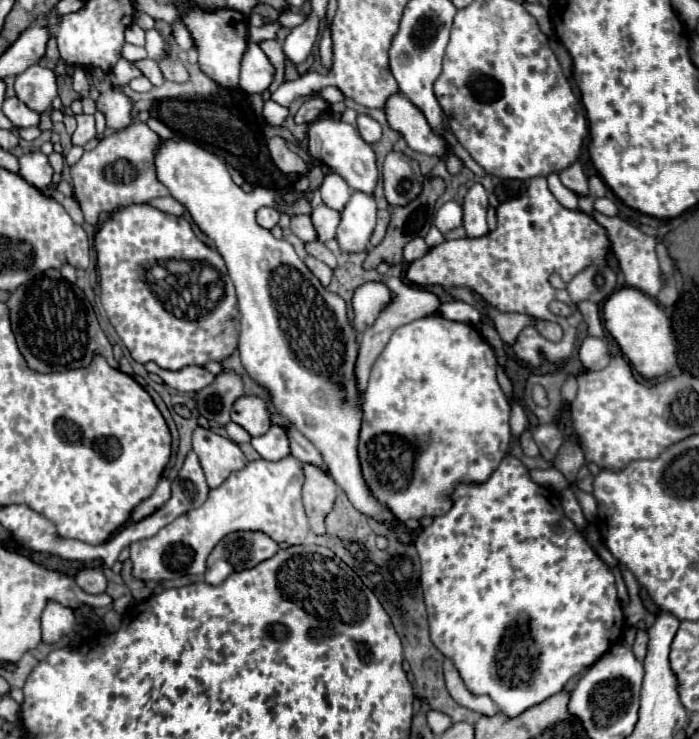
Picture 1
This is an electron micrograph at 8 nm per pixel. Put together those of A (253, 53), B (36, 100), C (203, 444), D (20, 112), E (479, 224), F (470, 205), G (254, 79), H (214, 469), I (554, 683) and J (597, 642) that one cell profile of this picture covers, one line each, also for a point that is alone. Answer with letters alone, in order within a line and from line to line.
A G
B
C H
D
E F
I J

